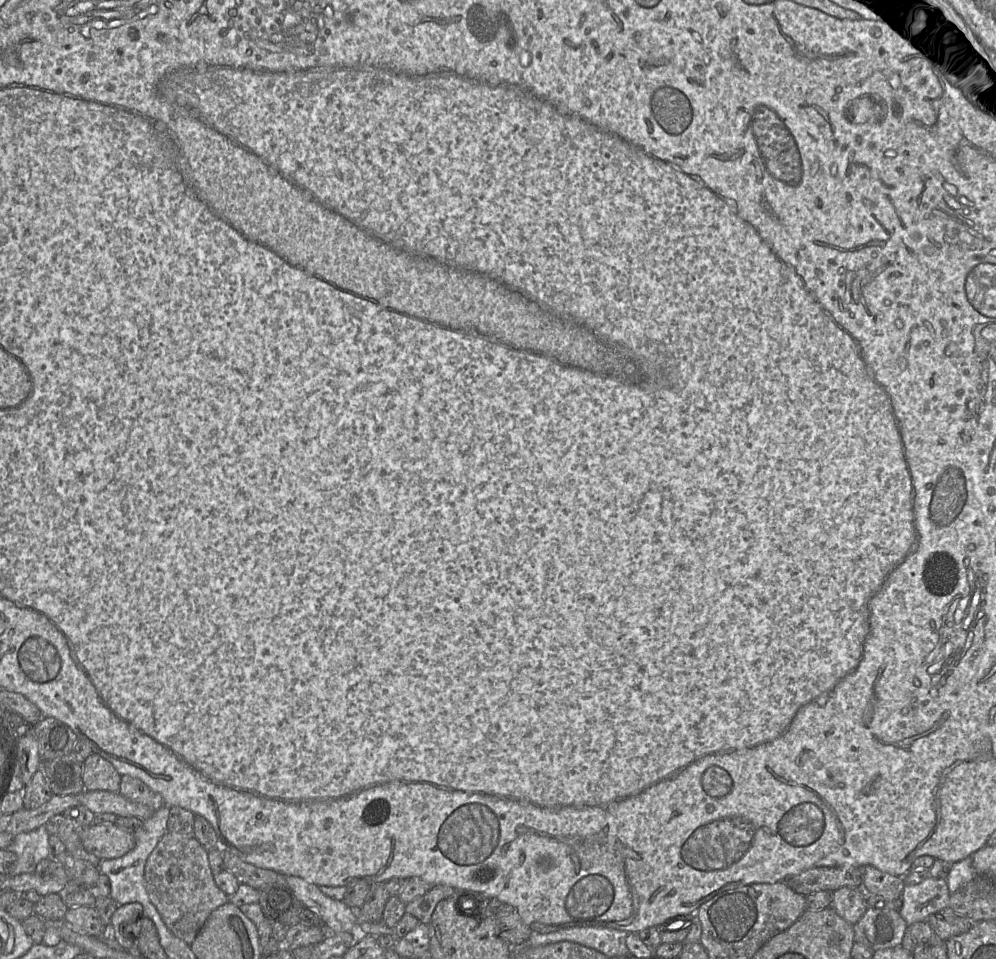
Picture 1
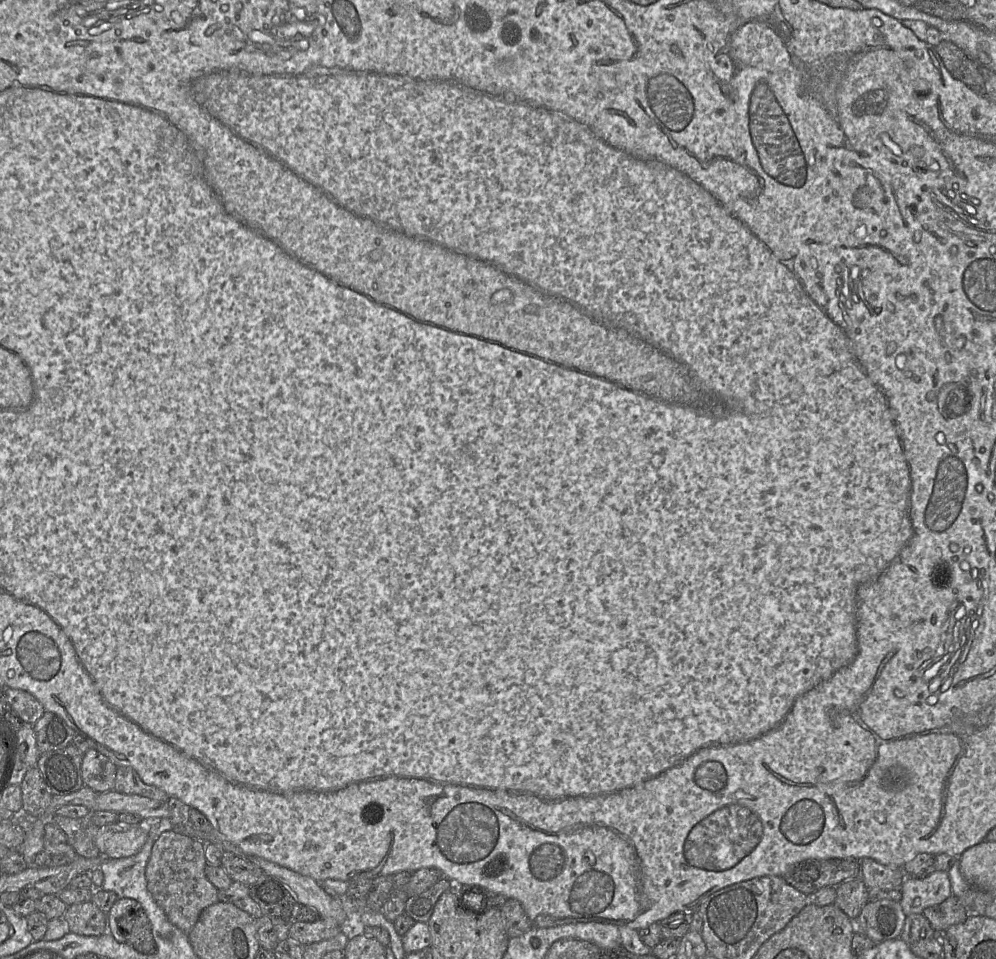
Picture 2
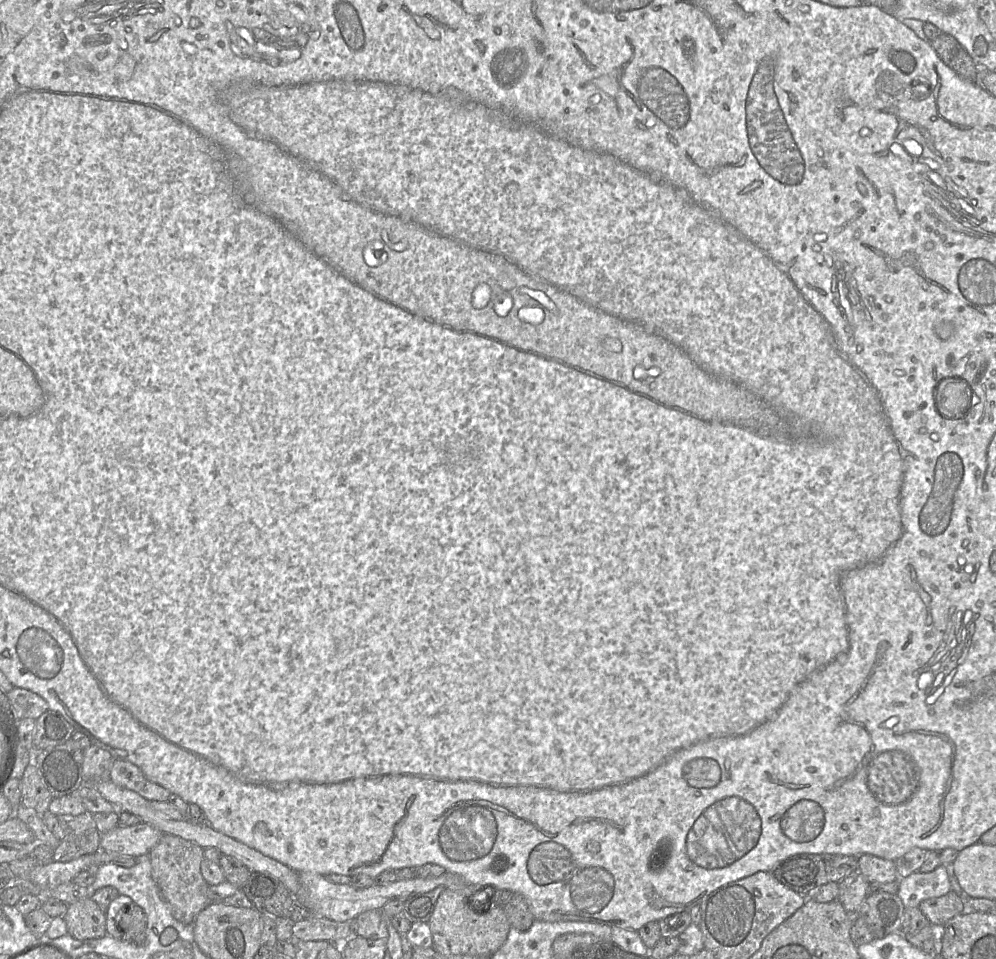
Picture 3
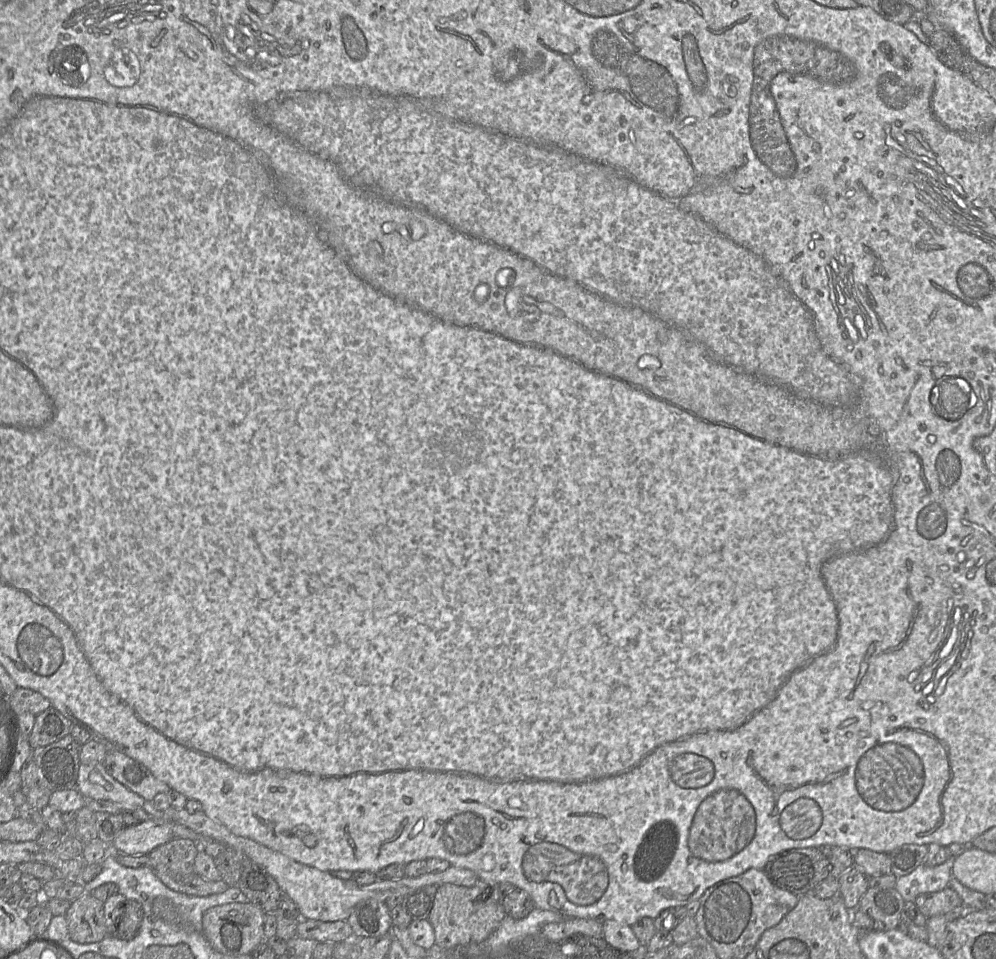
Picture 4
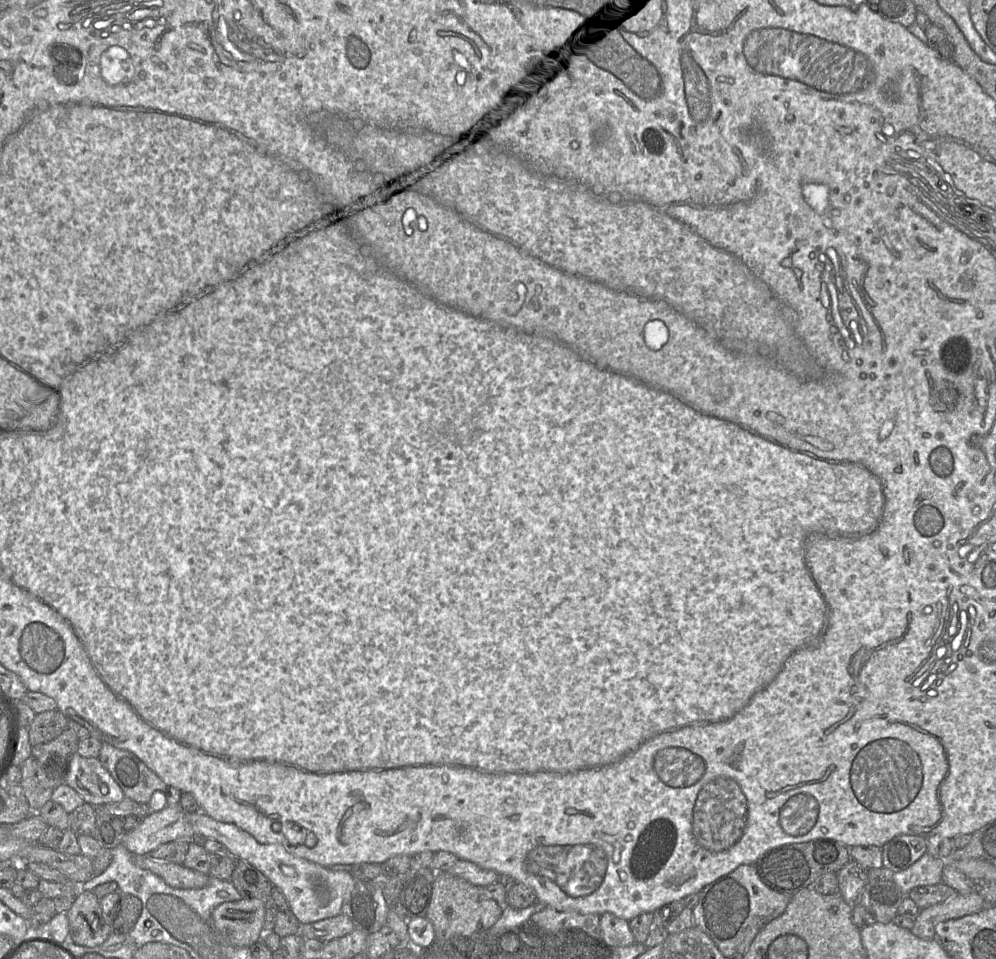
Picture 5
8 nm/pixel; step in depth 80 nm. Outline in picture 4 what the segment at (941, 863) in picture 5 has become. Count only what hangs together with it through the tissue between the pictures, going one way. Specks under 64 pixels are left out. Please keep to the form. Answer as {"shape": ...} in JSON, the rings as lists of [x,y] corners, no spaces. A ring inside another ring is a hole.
{"shape":[[[949,859],[934,867],[925,864],[918,866],[910,874],[897,878],[895,889],[905,902],[914,902],[921,894],[935,893],[946,889],[952,878],[952,860]]]}

